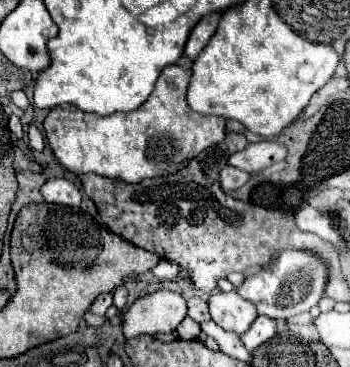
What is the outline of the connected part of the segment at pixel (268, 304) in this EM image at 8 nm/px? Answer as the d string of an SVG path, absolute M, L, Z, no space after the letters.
M283 250L269 266L261 268L259 274L249 276L237 288L237 292L241 298L253 302L261 316L273 320L289 320L301 312L307 312L319 302L319 298L323 296L325 282L327 282L327 268L319 258L315 258L309 252Z

